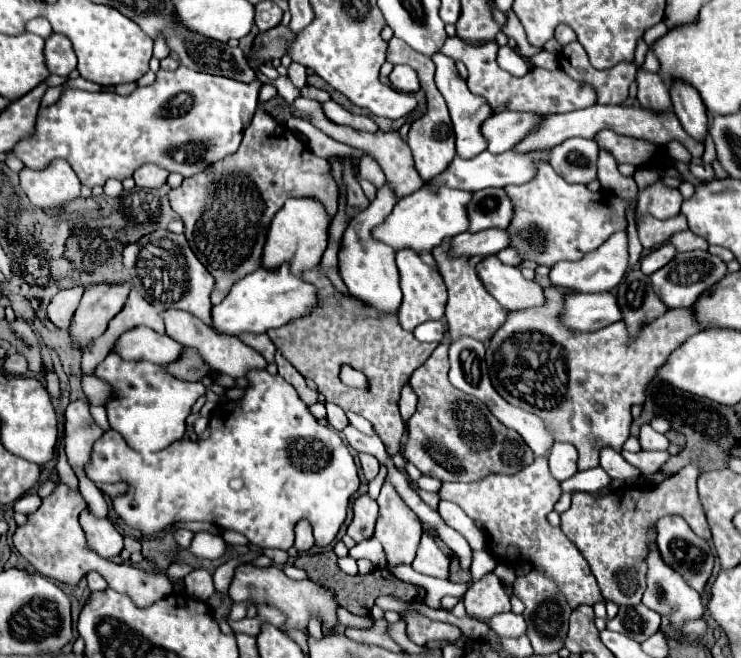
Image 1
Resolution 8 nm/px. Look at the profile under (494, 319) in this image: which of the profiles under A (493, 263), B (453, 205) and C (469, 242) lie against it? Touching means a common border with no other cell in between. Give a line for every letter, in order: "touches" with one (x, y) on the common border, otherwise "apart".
A: touches (487, 290)
B: touches (440, 245)
C: touches (451, 256)

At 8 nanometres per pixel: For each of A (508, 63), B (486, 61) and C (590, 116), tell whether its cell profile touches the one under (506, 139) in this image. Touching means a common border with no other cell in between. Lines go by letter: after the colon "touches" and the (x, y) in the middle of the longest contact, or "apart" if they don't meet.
A: apart
B: touches (519, 111)
C: touches (528, 133)

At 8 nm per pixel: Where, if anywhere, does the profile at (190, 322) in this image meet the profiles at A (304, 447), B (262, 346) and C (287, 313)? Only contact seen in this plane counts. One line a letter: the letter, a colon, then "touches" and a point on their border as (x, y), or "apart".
A: touches (253, 369)
B: touches (253, 348)
C: touches (222, 333)

